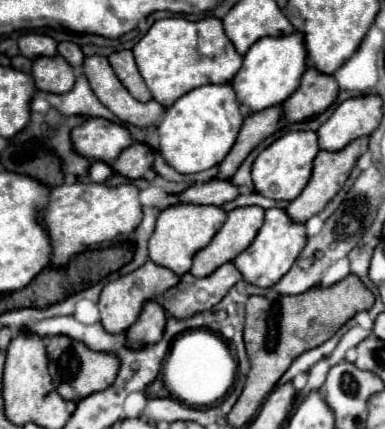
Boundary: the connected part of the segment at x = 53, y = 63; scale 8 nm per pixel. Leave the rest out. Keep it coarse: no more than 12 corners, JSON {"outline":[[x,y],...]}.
{"outline":[[61,55],[35,59],[35,87],[67,93],[75,71]]}

